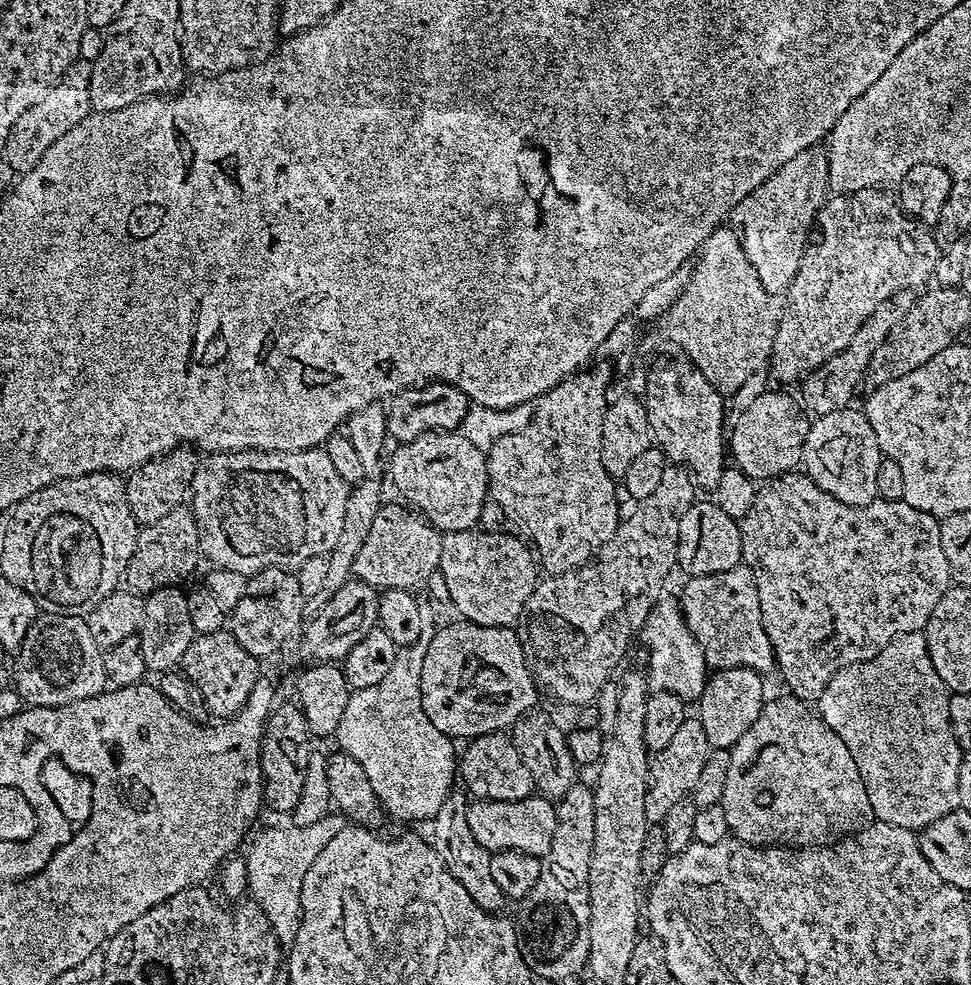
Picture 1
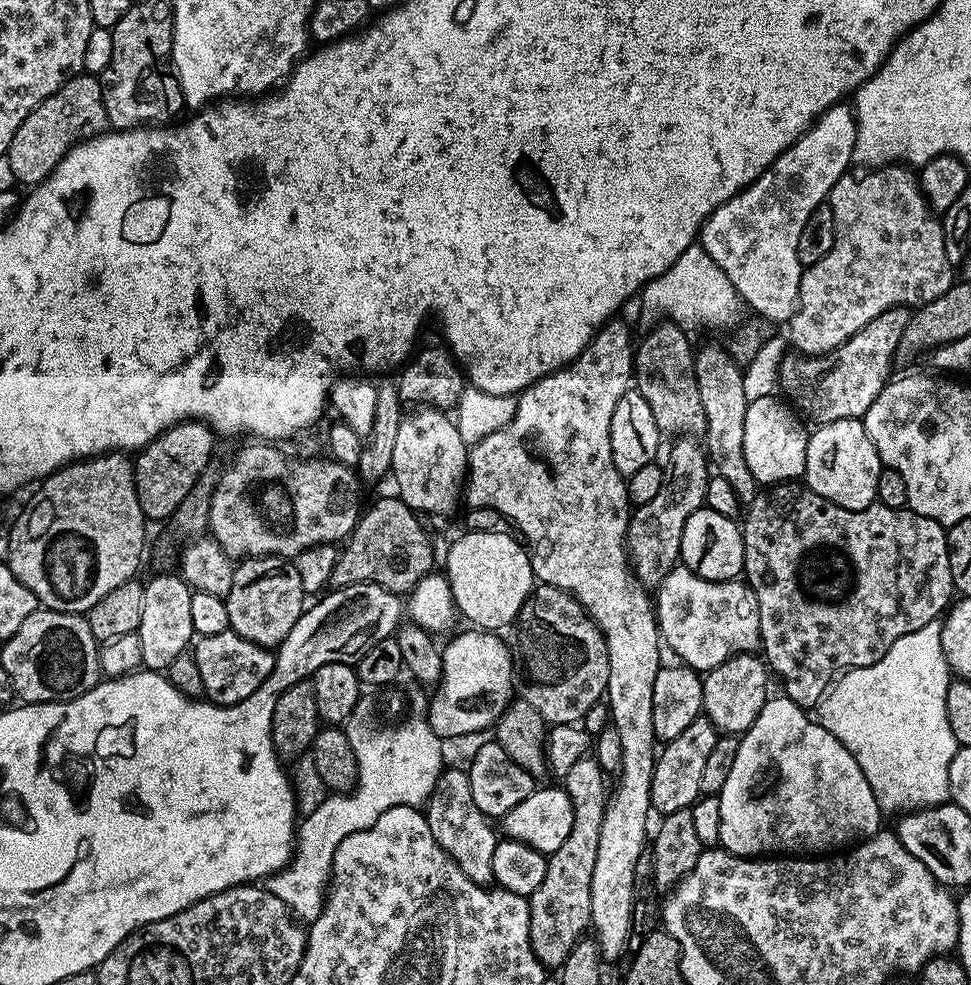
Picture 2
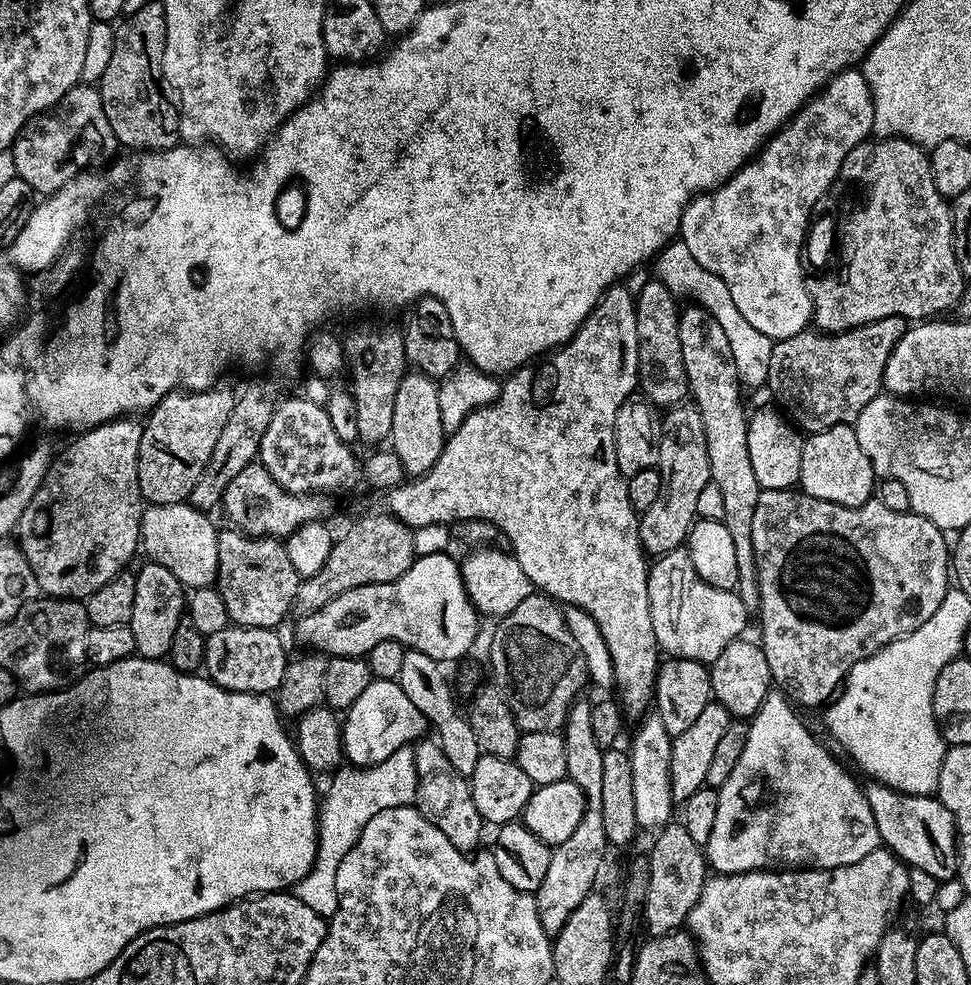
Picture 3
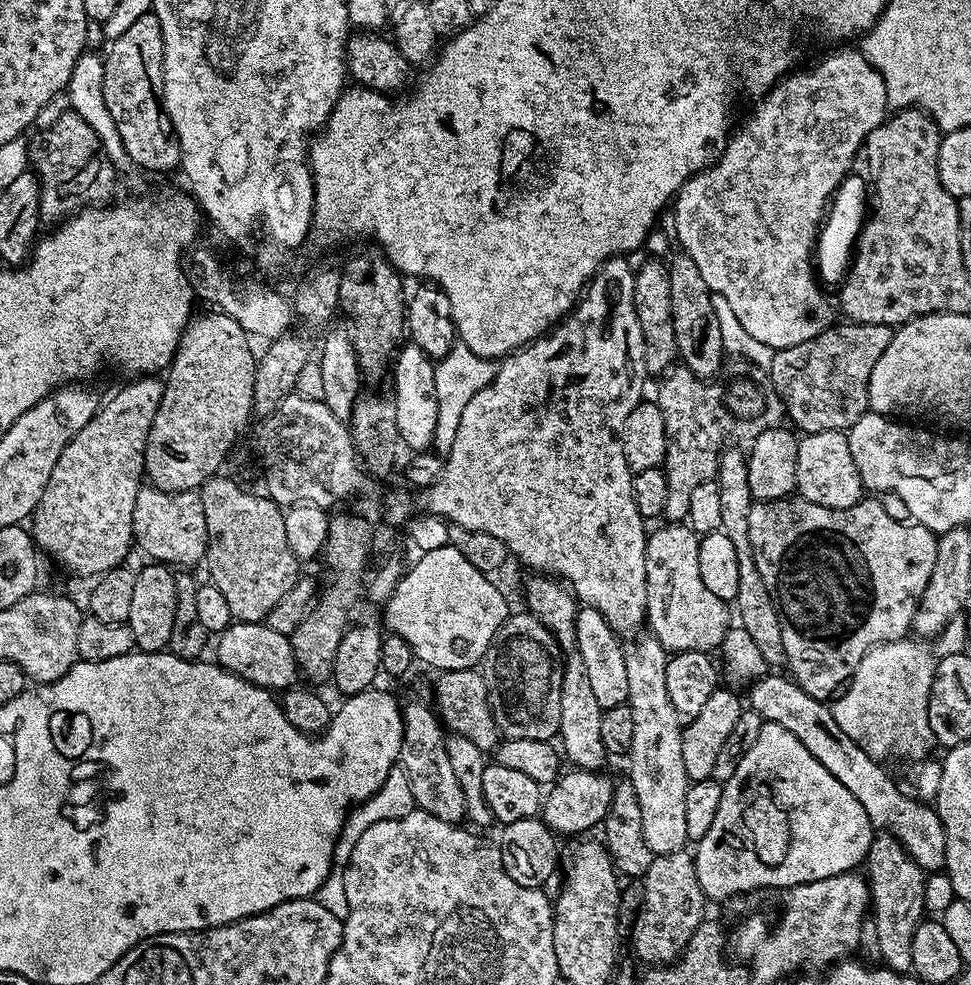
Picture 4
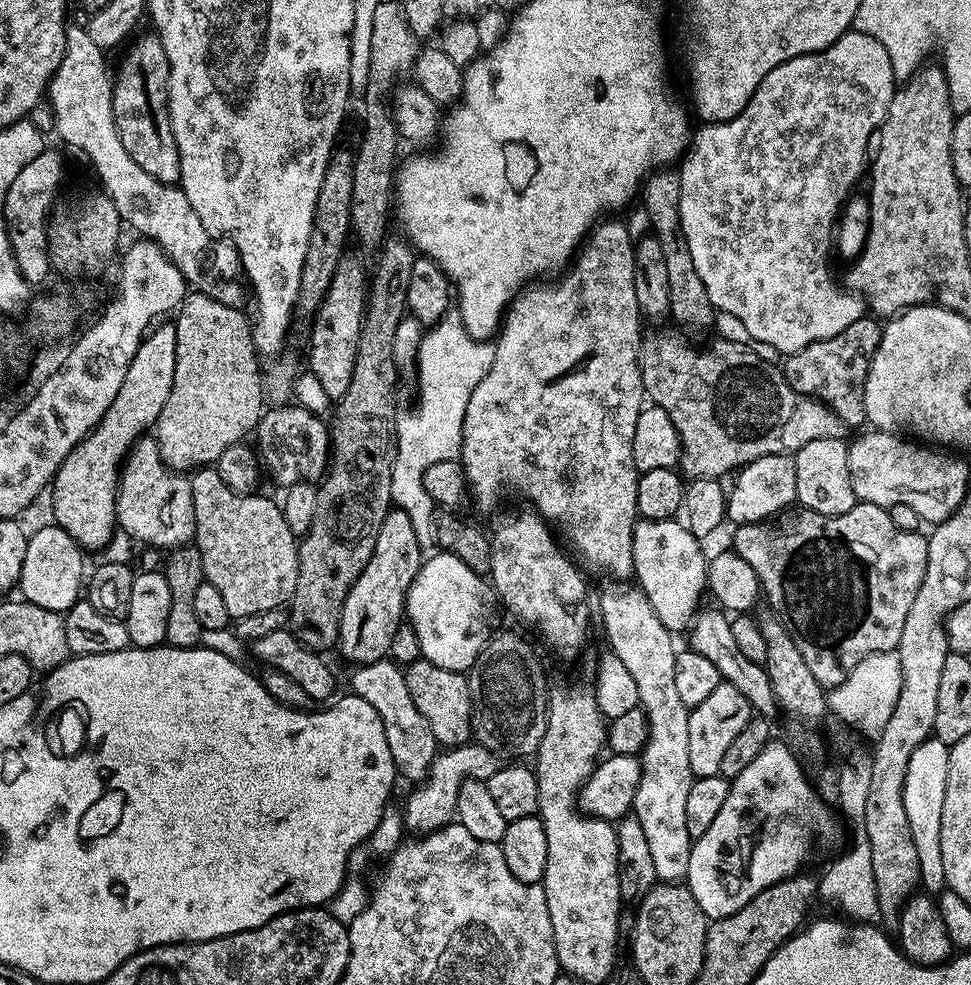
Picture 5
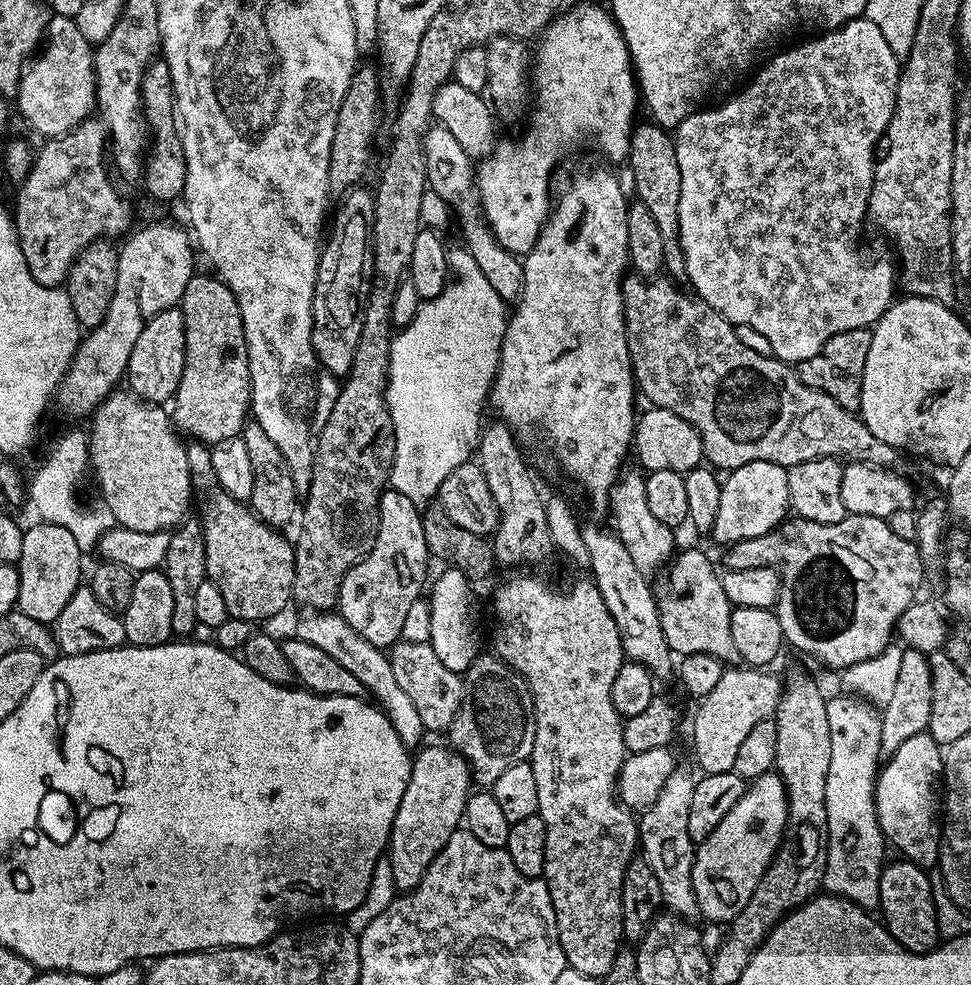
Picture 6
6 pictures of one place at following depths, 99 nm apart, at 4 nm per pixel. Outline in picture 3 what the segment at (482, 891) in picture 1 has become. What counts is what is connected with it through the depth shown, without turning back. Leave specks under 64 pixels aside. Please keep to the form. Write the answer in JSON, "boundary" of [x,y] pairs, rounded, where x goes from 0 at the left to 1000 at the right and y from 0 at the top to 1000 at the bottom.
{"boundary":[[[452,754],[434,755],[426,761],[432,792],[426,819],[447,839],[451,839],[451,843],[455,843],[455,847],[459,847],[459,851],[463,851],[463,855],[468,855],[468,859],[475,865],[482,867],[493,862],[494,848],[501,842],[501,834],[492,826],[492,818],[488,818],[483,789],[477,788],[472,782],[468,782],[468,778],[463,778]]]}

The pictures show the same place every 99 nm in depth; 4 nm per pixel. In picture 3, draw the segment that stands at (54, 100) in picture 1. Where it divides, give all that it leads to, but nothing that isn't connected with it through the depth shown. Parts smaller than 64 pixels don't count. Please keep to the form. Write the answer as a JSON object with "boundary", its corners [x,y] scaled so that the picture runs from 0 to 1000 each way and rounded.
{"boundary":[[[90,83],[77,85],[55,110],[49,111],[48,114],[40,114],[39,117],[25,125],[25,130],[16,137],[16,143],[13,144],[10,153],[14,160],[14,173],[20,183],[30,187],[34,196],[42,200],[59,195],[61,191],[68,189],[68,185],[72,185],[88,173],[114,163],[120,157],[122,147],[119,137],[113,132],[109,112],[105,112],[102,88],[95,86],[94,89]]]}

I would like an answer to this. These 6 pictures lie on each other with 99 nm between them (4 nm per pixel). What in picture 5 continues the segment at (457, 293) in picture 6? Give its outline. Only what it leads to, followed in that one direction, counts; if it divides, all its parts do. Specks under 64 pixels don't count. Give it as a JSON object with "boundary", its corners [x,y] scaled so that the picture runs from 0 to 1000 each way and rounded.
{"boundary":[[[462,315],[450,329],[444,330],[433,348],[426,379],[426,386],[433,389],[433,407],[421,422],[413,421],[408,427],[408,468],[404,474],[402,502],[405,513],[421,523],[434,557],[450,555],[451,514],[443,502],[439,502],[437,479],[449,469],[473,464],[478,448],[480,411],[484,400],[488,400],[488,392],[501,384],[510,358],[510,348],[490,345],[484,340],[470,315]]]}

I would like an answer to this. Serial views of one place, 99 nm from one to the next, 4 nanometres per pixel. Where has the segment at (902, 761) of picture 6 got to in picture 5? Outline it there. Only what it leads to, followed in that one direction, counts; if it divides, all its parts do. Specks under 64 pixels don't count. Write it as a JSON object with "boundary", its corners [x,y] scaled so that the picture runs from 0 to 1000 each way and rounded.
{"boundary":[[[963,747],[945,757],[937,768],[930,796],[930,818],[937,837],[938,850],[944,862],[947,896],[953,907],[964,910],[973,903],[973,884],[969,863],[969,830],[974,808],[974,787],[977,782],[977,756]]]}

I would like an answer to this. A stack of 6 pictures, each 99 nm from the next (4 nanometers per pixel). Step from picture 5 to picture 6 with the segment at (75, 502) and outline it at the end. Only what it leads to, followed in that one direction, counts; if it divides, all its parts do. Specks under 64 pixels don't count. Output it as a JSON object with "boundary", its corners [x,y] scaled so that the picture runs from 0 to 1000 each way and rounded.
{"boundary":[[[184,312],[168,313],[150,327],[146,339],[142,339],[142,347],[138,347],[138,355],[134,355],[134,368],[130,379],[131,393],[147,406],[166,412],[172,411],[181,401],[191,368],[189,320],[185,318]]]}

